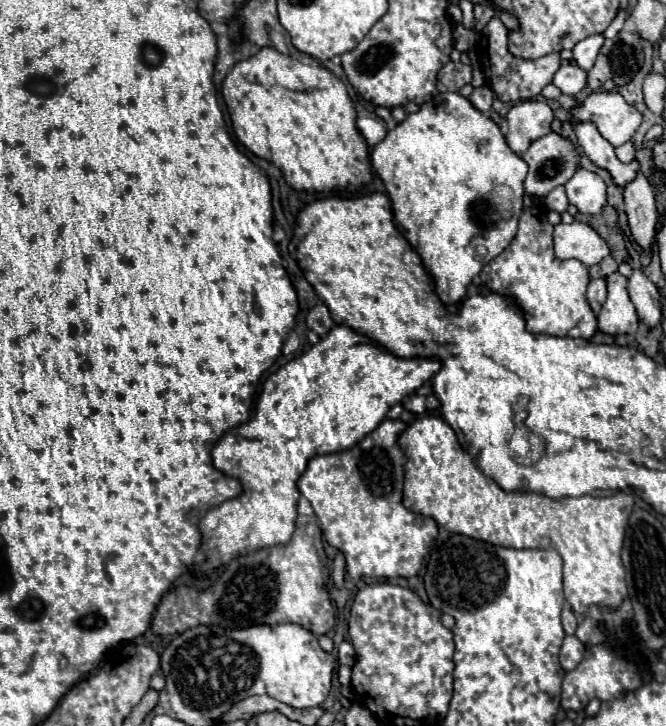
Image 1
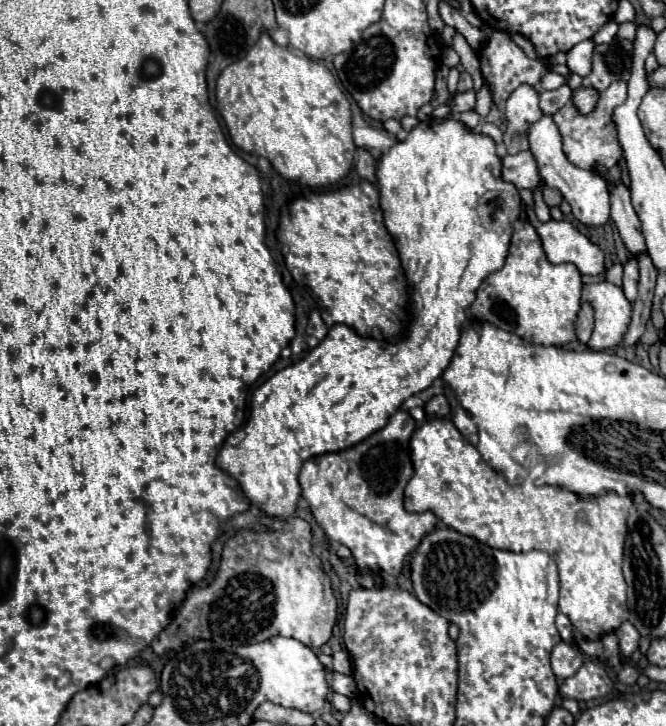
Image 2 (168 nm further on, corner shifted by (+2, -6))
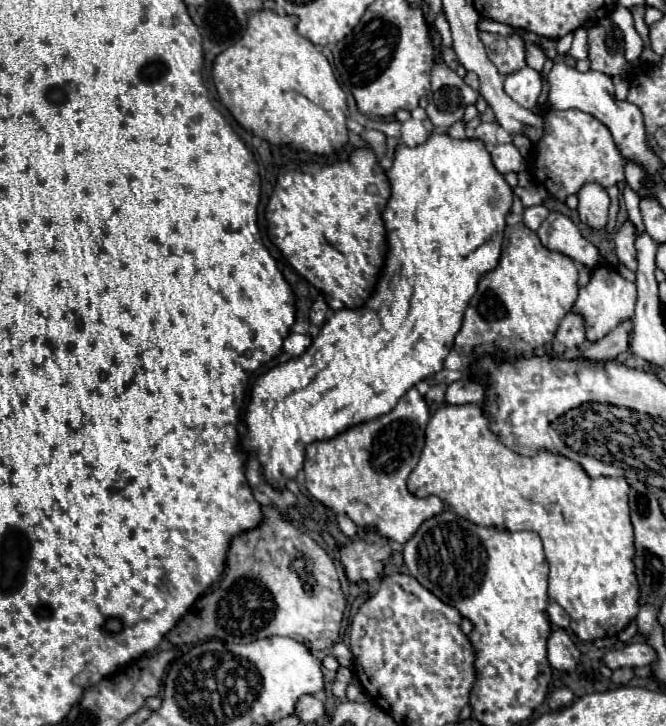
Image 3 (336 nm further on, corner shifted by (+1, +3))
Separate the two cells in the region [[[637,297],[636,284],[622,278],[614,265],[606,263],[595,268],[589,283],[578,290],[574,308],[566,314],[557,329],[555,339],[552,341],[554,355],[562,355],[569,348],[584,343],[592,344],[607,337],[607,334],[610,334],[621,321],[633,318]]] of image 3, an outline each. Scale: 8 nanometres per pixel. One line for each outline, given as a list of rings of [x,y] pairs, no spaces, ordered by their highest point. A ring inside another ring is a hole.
[[[606,263],[595,268],[591,273],[589,283],[578,290],[578,297],[572,308],[573,312],[578,312],[585,319],[587,344],[607,337],[607,334],[610,334],[611,330],[614,330],[624,319],[632,319],[637,297],[636,284],[622,278],[614,265]]]
[[[569,311],[557,329],[552,341],[554,355],[562,355],[567,349],[586,344],[585,319],[578,312]]]

